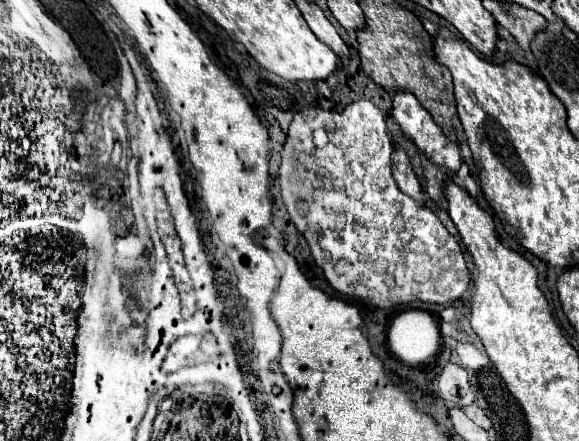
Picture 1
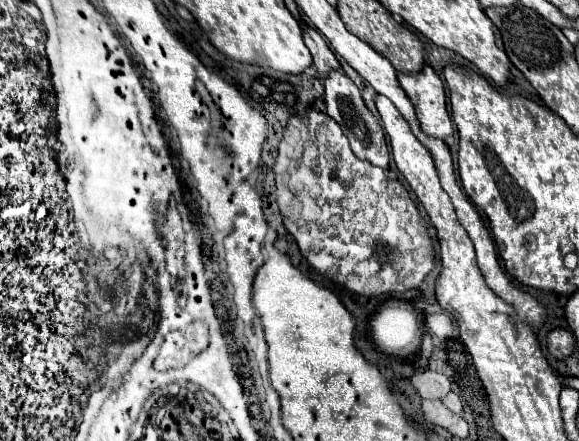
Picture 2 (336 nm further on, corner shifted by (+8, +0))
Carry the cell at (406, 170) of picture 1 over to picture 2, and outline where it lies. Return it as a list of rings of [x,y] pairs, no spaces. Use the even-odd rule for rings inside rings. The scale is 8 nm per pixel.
[[[336,71],[332,73],[332,77],[324,79],[324,101],[326,101],[326,113],[342,127],[344,135],[350,141],[350,147],[354,151],[354,155],[358,159],[366,159],[372,165],[378,165],[382,169],[388,169],[388,147],[386,147],[386,139],[384,139],[384,131],[380,121],[368,111],[368,107],[364,105],[358,87],[346,77],[344,71]]]

